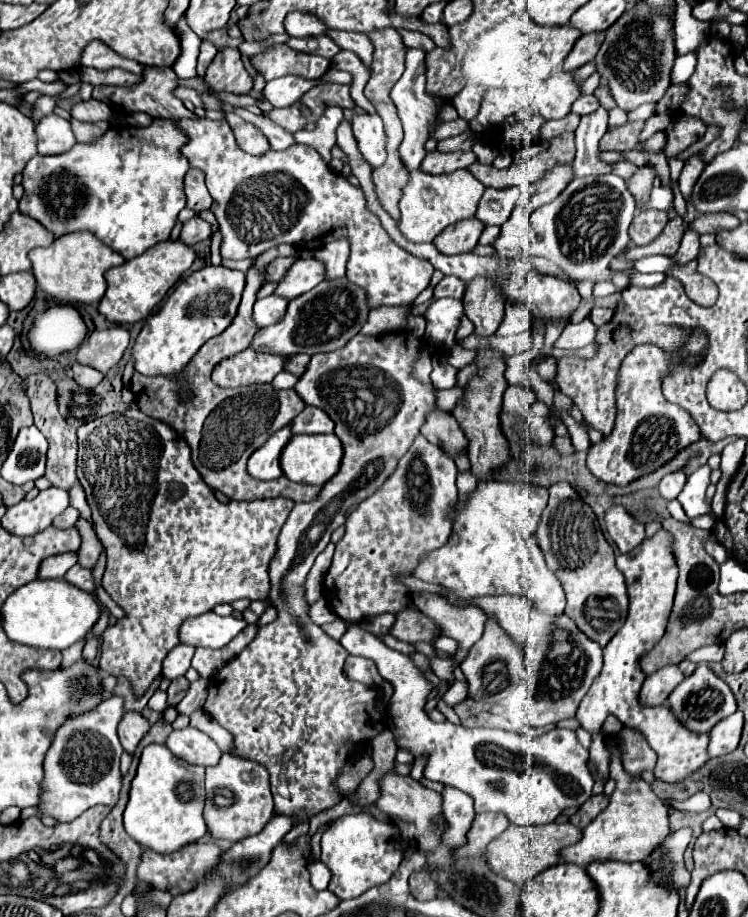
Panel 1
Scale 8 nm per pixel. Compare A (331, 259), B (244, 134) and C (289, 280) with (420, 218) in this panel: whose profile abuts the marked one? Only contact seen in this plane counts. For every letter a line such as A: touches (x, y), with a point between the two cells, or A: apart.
A: apart
B: apart
C: apart

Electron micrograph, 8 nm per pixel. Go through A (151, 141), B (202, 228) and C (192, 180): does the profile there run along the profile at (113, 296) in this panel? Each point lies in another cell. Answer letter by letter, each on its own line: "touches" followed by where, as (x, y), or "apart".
A: touches (146, 249)
B: touches (184, 243)
C: apart

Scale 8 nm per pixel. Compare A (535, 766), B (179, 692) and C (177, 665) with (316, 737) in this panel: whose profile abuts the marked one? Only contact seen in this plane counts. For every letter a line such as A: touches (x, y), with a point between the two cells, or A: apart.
A: touches (344, 647)
B: apart
C: apart

